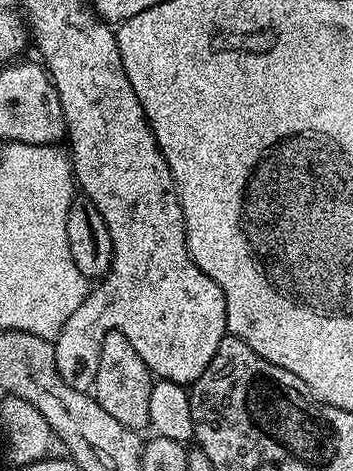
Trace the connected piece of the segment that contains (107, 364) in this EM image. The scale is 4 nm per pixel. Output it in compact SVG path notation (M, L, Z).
M117 331L104 335L96 356L96 381L94 397L110 417L114 417L131 431L143 432L150 424L152 384L154 376L148 366L138 357L138 352L126 337Z

